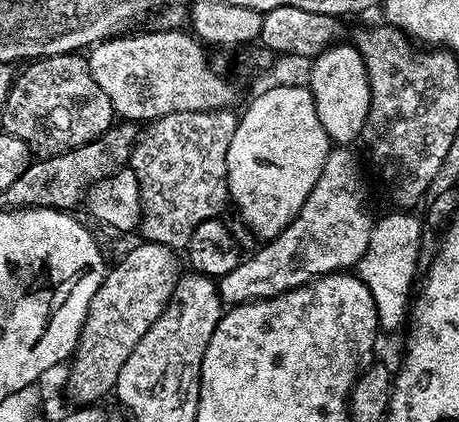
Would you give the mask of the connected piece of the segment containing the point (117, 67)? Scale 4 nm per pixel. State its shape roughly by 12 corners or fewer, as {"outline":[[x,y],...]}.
{"outline":[[191,32],[113,35],[86,60],[128,123],[229,108]]}

